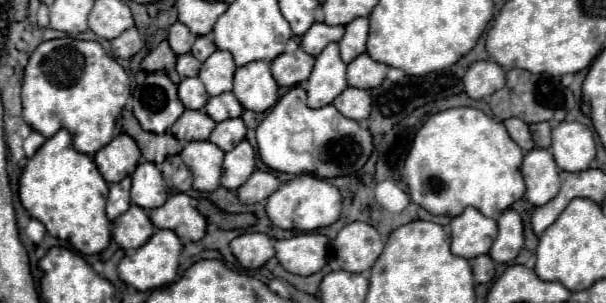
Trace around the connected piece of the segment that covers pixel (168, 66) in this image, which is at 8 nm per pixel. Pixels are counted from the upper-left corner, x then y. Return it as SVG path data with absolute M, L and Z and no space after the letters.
M161 42L157 48L153 48L141 62L141 68L147 72L165 72L175 84L179 84L179 76L175 72L175 60L177 54L171 52L167 42Z

